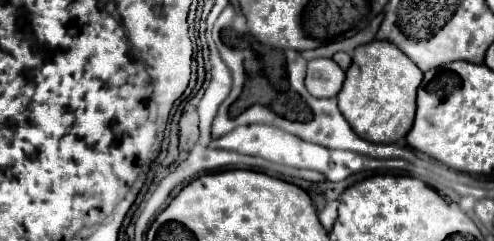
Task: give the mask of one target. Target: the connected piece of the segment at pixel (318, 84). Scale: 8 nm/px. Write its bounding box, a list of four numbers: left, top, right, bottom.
[305,58,345,98]

